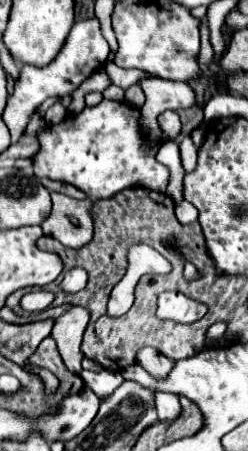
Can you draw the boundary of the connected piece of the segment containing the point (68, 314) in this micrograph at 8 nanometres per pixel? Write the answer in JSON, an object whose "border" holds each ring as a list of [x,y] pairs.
{"border":[[[64,306],[60,310],[50,308],[44,312],[44,316],[54,318],[52,340],[56,342],[66,368],[72,374],[80,374],[82,358],[84,358],[84,354],[80,350],[80,342],[82,342],[82,334],[90,320],[88,310],[84,310],[80,306]]]}

